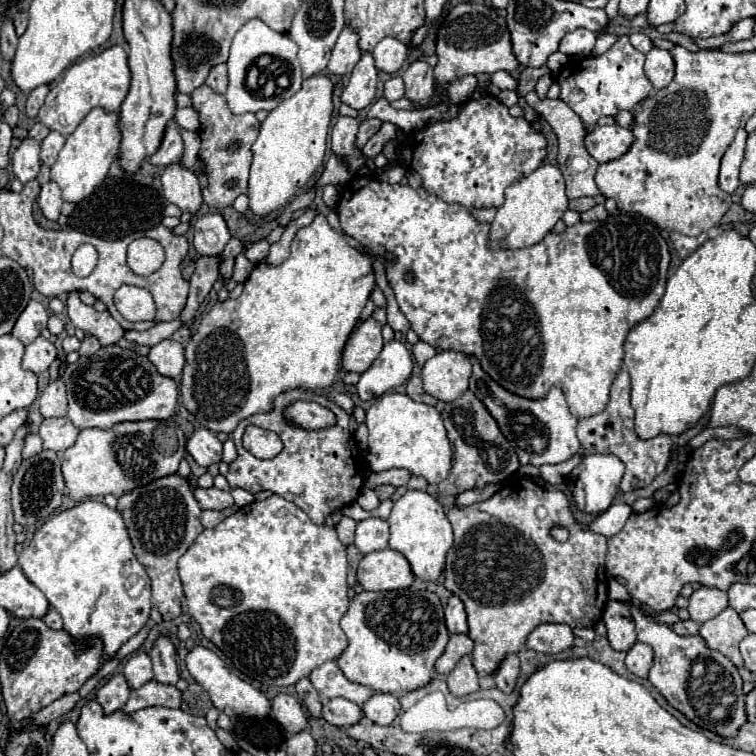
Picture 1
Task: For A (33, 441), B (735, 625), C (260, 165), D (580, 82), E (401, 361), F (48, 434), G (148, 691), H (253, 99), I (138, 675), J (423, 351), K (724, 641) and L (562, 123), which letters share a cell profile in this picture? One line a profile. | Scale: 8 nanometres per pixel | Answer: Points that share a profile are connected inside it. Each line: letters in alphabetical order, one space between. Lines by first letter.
A
B K
C
D
E
F
G
H
I
J
L

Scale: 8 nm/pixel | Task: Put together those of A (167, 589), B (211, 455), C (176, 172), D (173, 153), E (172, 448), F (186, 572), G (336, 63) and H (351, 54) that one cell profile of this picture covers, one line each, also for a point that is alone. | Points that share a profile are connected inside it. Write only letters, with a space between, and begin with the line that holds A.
A
B
C
D
E
F
G H

